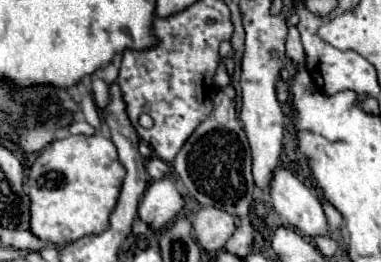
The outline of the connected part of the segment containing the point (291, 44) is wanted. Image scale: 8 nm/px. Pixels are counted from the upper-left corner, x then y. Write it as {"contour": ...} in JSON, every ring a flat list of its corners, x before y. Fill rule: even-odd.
{"contour":[[288,27,288,39,286,39,286,57,296,65,304,67,306,65,306,53,300,41,300,33,296,27]]}

